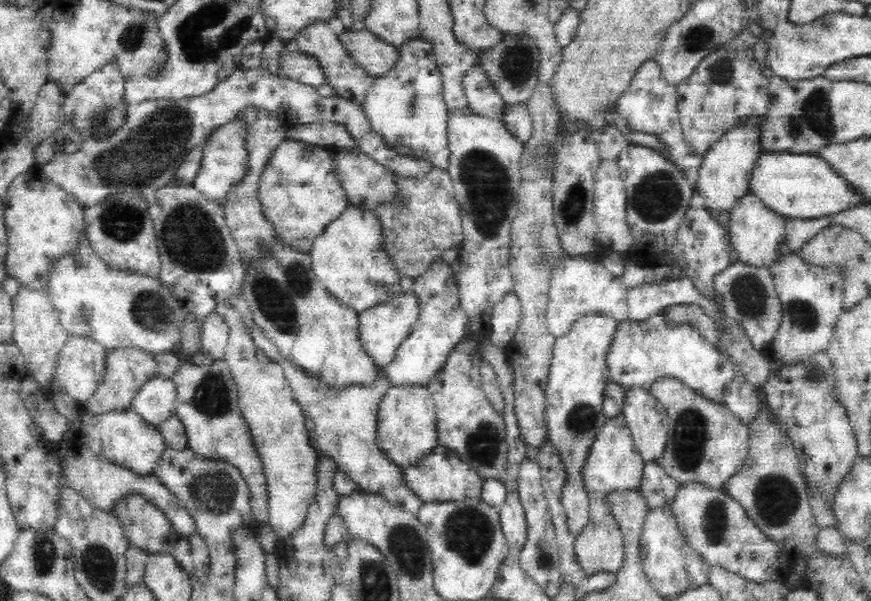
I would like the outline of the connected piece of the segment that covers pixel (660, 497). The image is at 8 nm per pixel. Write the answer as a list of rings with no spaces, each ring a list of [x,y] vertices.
[[[643,460],[641,477],[636,488],[642,493],[649,507],[669,506],[677,484],[658,460]]]

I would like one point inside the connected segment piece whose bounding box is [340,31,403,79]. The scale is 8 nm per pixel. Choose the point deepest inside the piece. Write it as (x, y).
(379, 58)

